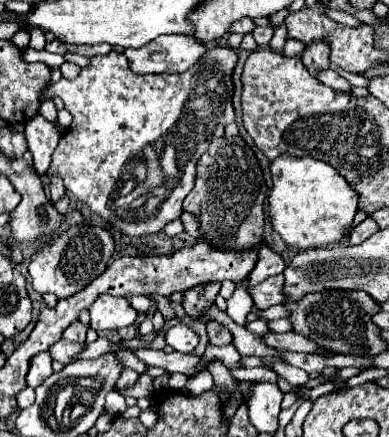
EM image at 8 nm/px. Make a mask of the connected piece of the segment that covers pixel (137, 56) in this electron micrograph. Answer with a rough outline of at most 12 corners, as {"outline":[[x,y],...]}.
{"outline":[[161,35],[125,49],[131,69],[183,73],[207,47],[191,35]]}

